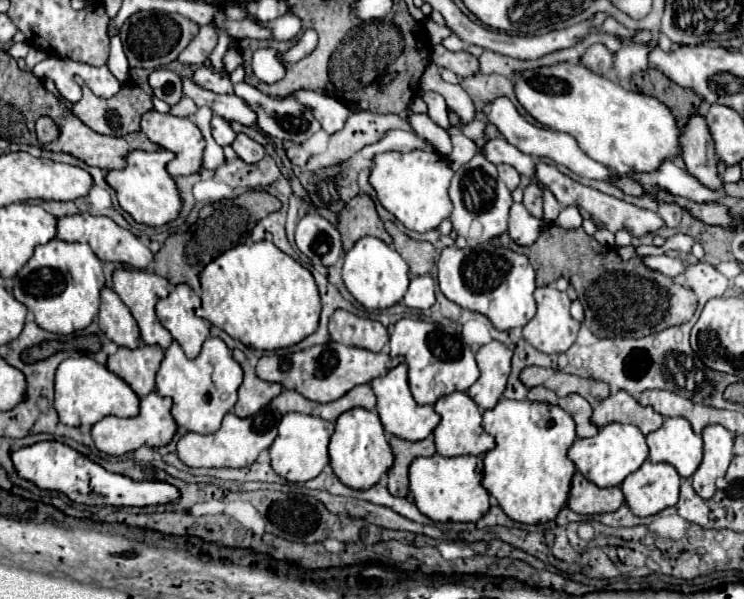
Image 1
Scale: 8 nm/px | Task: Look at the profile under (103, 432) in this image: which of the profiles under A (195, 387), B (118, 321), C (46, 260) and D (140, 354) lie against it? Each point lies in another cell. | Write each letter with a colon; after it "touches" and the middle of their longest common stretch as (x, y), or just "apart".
A: touches (171, 406)
B: apart
C: apart
D: touches (148, 394)

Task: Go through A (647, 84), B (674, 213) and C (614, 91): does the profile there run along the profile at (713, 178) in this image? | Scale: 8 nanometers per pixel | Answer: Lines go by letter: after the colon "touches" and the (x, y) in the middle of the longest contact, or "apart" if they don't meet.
A: touches (690, 118)
B: apart
C: touches (679, 143)

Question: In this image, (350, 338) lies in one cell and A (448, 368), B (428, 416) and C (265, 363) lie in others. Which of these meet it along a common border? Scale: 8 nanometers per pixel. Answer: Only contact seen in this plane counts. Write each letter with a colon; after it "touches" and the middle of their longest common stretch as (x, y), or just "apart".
A: touches (389, 338)
B: apart
C: touches (356, 346)

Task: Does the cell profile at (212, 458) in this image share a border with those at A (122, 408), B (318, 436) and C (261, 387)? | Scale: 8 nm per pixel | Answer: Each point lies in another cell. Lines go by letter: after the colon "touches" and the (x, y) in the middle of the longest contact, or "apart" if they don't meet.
A: apart
B: touches (277, 432)
C: touches (251, 414)

